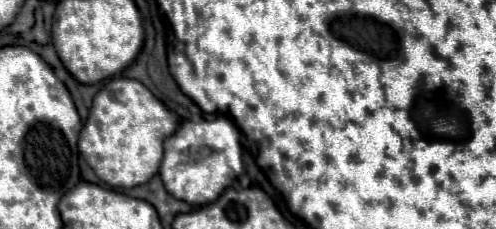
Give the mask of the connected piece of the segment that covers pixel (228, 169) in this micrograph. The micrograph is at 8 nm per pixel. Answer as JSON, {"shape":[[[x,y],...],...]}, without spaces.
{"shape":[[[225,116],[211,122],[183,122],[179,130],[165,140],[165,156],[159,174],[167,192],[193,206],[215,202],[243,170],[240,138],[237,124]]]}

